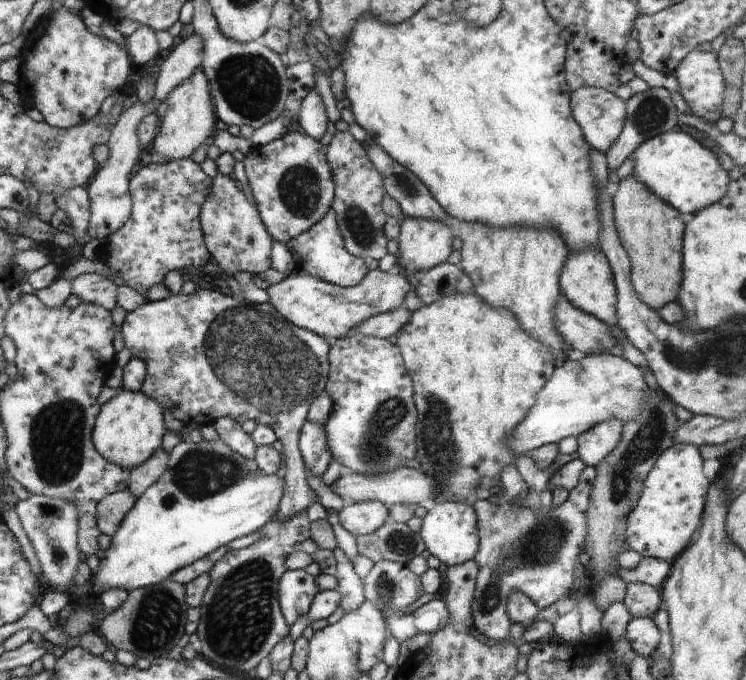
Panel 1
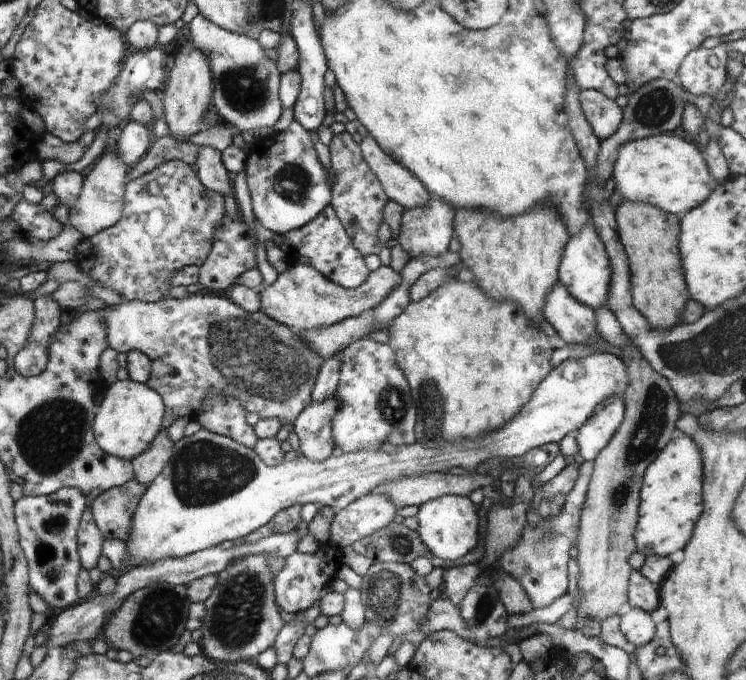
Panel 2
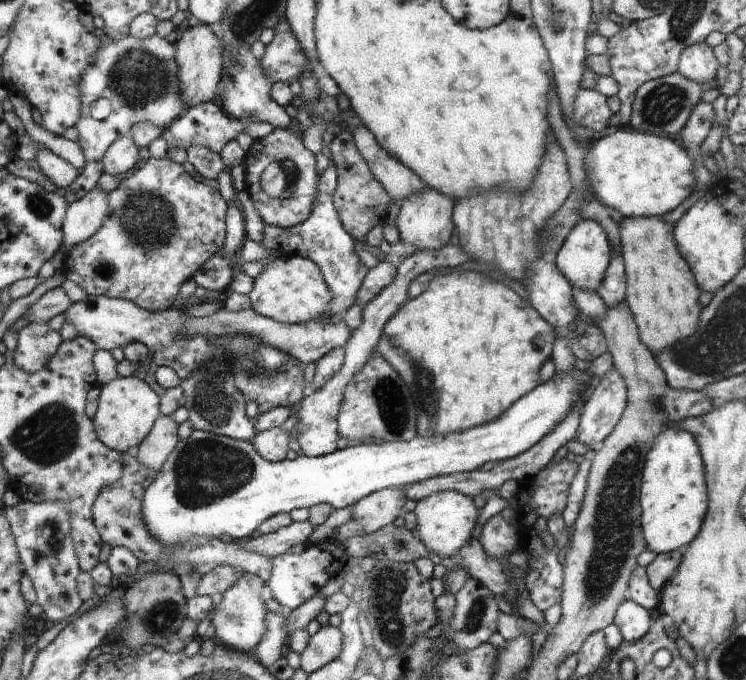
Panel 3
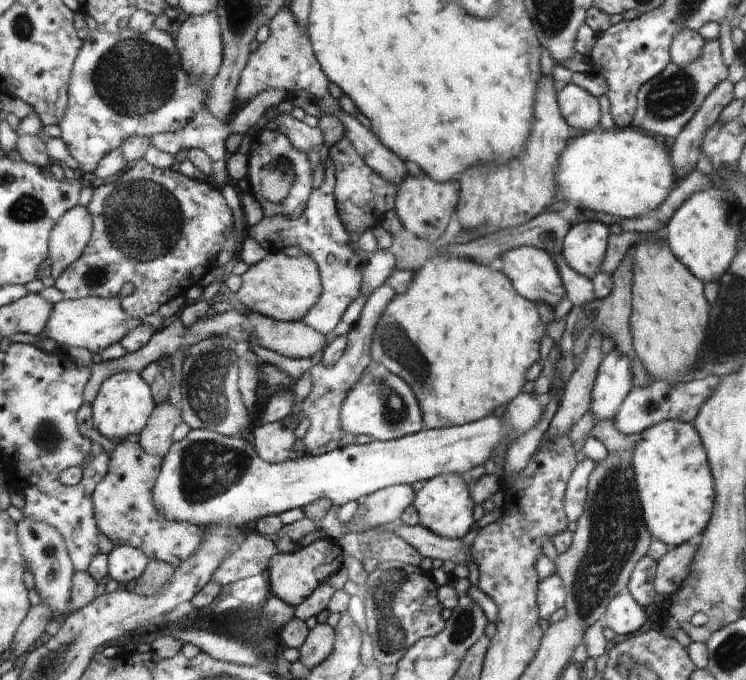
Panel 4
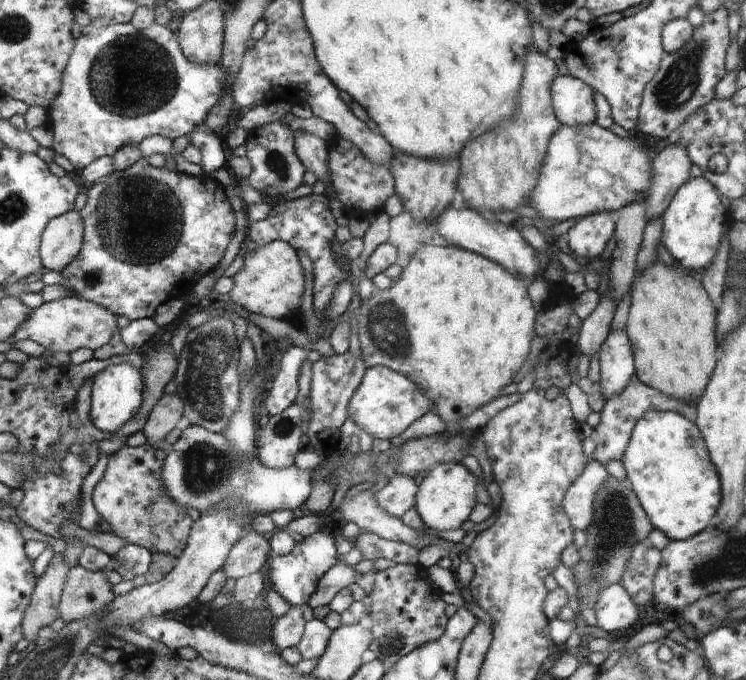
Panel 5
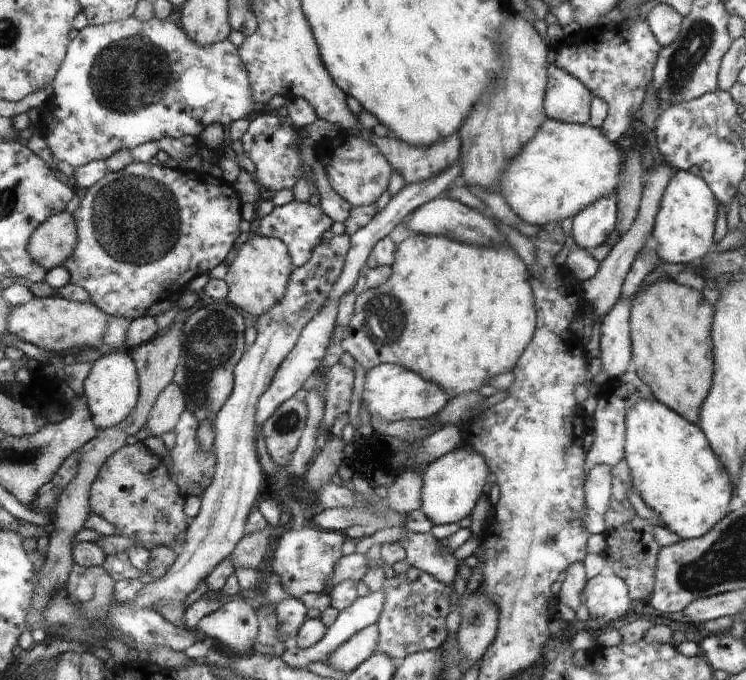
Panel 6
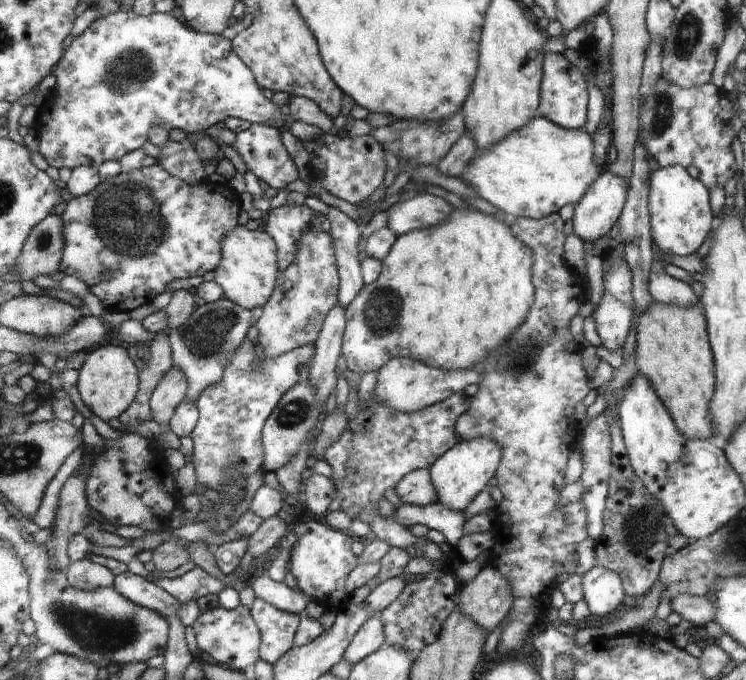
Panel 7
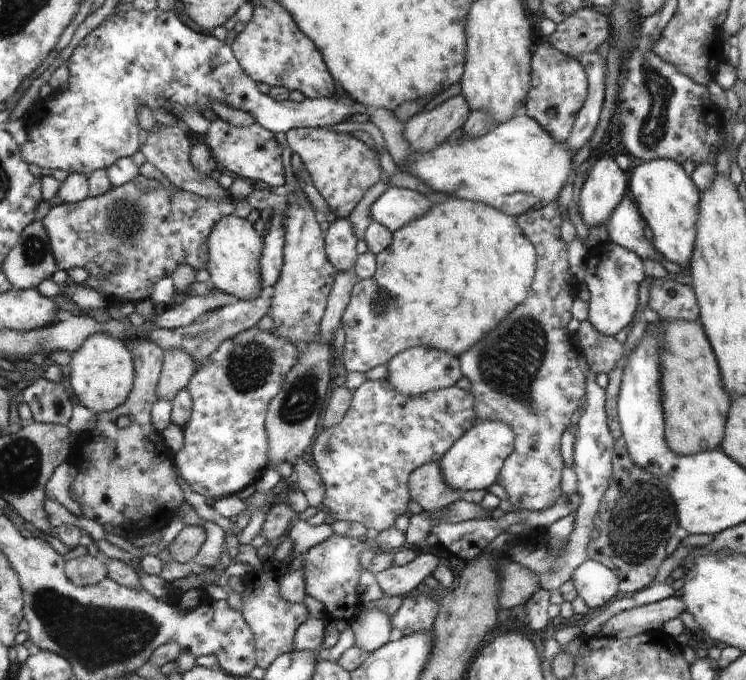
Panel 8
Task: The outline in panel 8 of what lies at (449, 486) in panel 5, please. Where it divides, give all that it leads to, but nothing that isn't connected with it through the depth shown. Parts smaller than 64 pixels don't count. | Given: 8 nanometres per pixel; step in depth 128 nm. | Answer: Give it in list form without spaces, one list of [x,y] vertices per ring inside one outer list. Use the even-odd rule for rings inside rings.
[[[480,421],[447,452],[439,464],[448,485],[461,492],[488,490],[490,484],[499,480],[503,464],[515,451],[515,432],[503,421]]]

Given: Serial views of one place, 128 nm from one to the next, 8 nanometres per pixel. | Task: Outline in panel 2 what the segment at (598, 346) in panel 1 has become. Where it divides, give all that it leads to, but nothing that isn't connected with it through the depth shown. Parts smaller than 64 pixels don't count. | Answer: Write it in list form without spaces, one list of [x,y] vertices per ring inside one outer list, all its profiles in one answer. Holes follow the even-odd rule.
[[[556,284],[552,288],[552,292],[548,294],[548,304],[544,306],[544,321],[551,331],[558,333],[558,336],[566,342],[566,344],[588,344],[588,340],[592,340],[592,336],[598,336],[598,322],[596,322],[596,314],[588,305],[580,304],[575,296],[564,284]]]

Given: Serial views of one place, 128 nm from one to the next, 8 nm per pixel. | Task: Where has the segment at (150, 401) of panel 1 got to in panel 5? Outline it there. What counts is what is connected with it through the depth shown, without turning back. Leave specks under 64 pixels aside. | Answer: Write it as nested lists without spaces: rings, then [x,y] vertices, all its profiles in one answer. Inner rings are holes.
[[[126,362],[109,364],[108,368],[94,379],[92,420],[100,430],[112,434],[118,432],[127,422],[139,415],[143,406],[146,382],[142,372]]]

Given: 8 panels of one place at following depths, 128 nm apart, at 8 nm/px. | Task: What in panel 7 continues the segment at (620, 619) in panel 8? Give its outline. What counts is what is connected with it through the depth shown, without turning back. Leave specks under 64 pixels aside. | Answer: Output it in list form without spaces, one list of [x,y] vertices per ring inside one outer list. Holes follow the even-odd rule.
[[[676,596],[670,601],[672,612],[676,612],[680,620],[688,620],[694,626],[705,627],[716,616],[716,608],[710,598],[712,596]]]

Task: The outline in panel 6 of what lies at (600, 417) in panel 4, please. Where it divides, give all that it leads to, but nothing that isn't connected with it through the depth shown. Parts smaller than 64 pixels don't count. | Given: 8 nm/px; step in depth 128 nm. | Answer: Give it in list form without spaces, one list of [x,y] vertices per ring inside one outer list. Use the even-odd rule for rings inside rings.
[[[620,300],[604,316],[601,322],[601,369],[609,379],[620,378],[630,370],[631,348],[631,300]]]

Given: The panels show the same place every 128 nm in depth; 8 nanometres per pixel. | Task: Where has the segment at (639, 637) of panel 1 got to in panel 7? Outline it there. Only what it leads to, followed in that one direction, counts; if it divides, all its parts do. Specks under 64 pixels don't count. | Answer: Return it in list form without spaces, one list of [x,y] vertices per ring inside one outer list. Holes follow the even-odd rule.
[[[594,566],[588,572],[582,572],[584,600],[589,612],[597,616],[606,616],[622,606],[626,596],[623,580],[619,573]]]

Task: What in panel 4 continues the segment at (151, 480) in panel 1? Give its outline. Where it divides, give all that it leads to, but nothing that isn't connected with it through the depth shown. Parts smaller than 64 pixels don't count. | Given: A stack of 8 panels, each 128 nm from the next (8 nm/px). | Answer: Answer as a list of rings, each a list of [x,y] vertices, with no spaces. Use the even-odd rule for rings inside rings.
[[[170,401],[155,405],[147,426],[140,432],[139,445],[150,456],[164,458],[174,443],[172,432],[183,421],[182,412]]]

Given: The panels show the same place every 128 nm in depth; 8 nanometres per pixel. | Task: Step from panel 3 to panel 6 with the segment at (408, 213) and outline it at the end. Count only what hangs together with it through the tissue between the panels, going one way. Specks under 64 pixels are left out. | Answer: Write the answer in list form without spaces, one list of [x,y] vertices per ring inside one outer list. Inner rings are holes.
[[[370,132],[368,136],[370,136],[369,140],[387,157],[393,170],[404,178],[404,184],[418,184],[418,182],[424,182],[432,176],[438,176],[440,172],[444,172],[446,168],[450,168],[452,164],[459,161],[459,156],[462,154],[459,134],[460,132],[454,132],[452,136],[448,136],[444,140],[438,140],[436,144],[430,144],[430,146],[412,146],[412,144],[406,144],[406,142],[402,142],[392,135],[380,137]]]

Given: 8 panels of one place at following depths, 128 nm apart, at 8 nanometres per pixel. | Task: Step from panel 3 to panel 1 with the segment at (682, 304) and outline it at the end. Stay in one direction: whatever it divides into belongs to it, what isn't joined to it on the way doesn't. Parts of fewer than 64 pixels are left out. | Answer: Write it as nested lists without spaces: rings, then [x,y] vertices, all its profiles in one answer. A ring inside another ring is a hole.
[[[634,174],[620,180],[614,195],[615,221],[631,258],[631,281],[640,300],[658,311],[679,300],[683,284],[682,214],[660,200]]]

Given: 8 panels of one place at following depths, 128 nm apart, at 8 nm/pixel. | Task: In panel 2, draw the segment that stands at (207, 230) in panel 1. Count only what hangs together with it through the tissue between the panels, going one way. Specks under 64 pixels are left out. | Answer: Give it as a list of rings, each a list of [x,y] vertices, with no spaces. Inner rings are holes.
[[[201,146],[194,167],[206,188],[217,192],[224,198],[234,195],[233,188],[228,181],[228,174],[222,164],[220,151],[211,146]],[[239,211],[236,218],[230,218],[224,214],[222,222],[216,226],[215,236],[212,240],[212,248],[207,259],[199,266],[198,285],[205,290],[224,290],[228,286],[236,284],[241,274],[246,270],[257,268],[256,258],[258,238],[256,234],[250,236],[245,218]]]

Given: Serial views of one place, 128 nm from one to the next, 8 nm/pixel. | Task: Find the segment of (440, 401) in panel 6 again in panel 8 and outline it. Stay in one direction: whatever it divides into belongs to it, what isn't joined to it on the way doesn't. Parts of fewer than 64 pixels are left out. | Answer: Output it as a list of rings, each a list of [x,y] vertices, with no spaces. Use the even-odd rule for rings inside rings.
[[[418,346],[408,348],[396,355],[388,365],[387,380],[400,393],[422,395],[429,391],[452,387],[462,376],[460,358],[442,349]]]

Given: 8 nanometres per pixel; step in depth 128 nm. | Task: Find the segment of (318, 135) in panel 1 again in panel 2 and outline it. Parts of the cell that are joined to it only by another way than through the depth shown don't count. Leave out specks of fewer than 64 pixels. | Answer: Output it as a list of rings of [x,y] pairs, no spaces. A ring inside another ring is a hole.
[[[299,2],[296,5],[296,12],[292,14],[292,24],[290,24],[290,33],[299,47],[299,67],[298,74],[302,80],[300,94],[294,103],[294,120],[308,130],[313,132],[318,130],[324,122],[324,117],[328,112],[328,103],[324,101],[324,74],[328,70],[326,56],[322,48],[316,26],[314,26],[312,5],[308,2]]]

